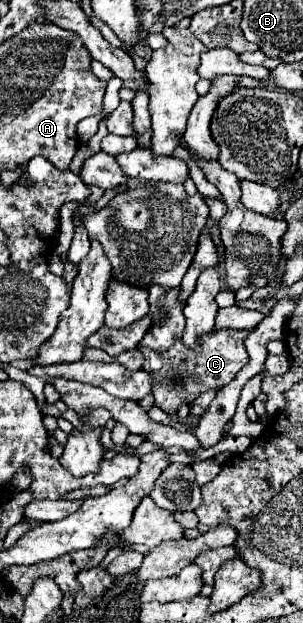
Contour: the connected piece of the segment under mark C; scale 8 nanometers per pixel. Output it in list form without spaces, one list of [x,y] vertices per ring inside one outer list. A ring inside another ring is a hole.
[[[237,329],[213,331],[209,333],[209,337],[205,337],[205,345],[201,345],[201,349],[185,349],[185,345],[177,341],[177,345],[169,349],[169,353],[149,353],[149,349],[141,349],[139,345],[139,351],[145,355],[143,369],[147,373],[153,373],[153,377],[181,377],[181,373],[185,373],[185,377],[191,377],[189,381],[185,381],[187,383],[185,389],[169,389],[169,385],[167,387],[157,385],[157,389],[153,389],[155,405],[163,409],[165,413],[175,415],[181,403],[191,403],[203,391],[227,385],[241,371],[241,367],[249,361],[249,355],[245,353],[245,345],[243,345],[245,333],[249,331],[237,331]]]

